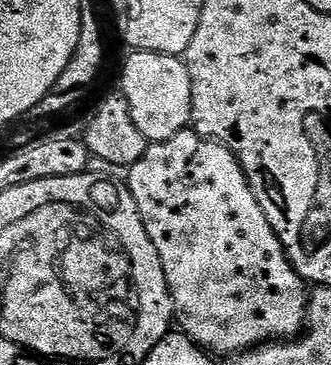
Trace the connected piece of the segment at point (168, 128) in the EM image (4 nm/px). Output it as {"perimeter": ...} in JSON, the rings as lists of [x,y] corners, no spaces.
{"perimeter":[[[137,50],[129,53],[124,62],[124,71],[120,74],[120,86],[126,104],[130,104],[130,116],[134,116],[134,125],[138,132],[146,136],[148,143],[170,140],[170,136],[178,136],[178,132],[189,129],[192,120],[192,93],[190,92],[190,72],[186,68],[183,57],[175,54],[159,54]]]}

